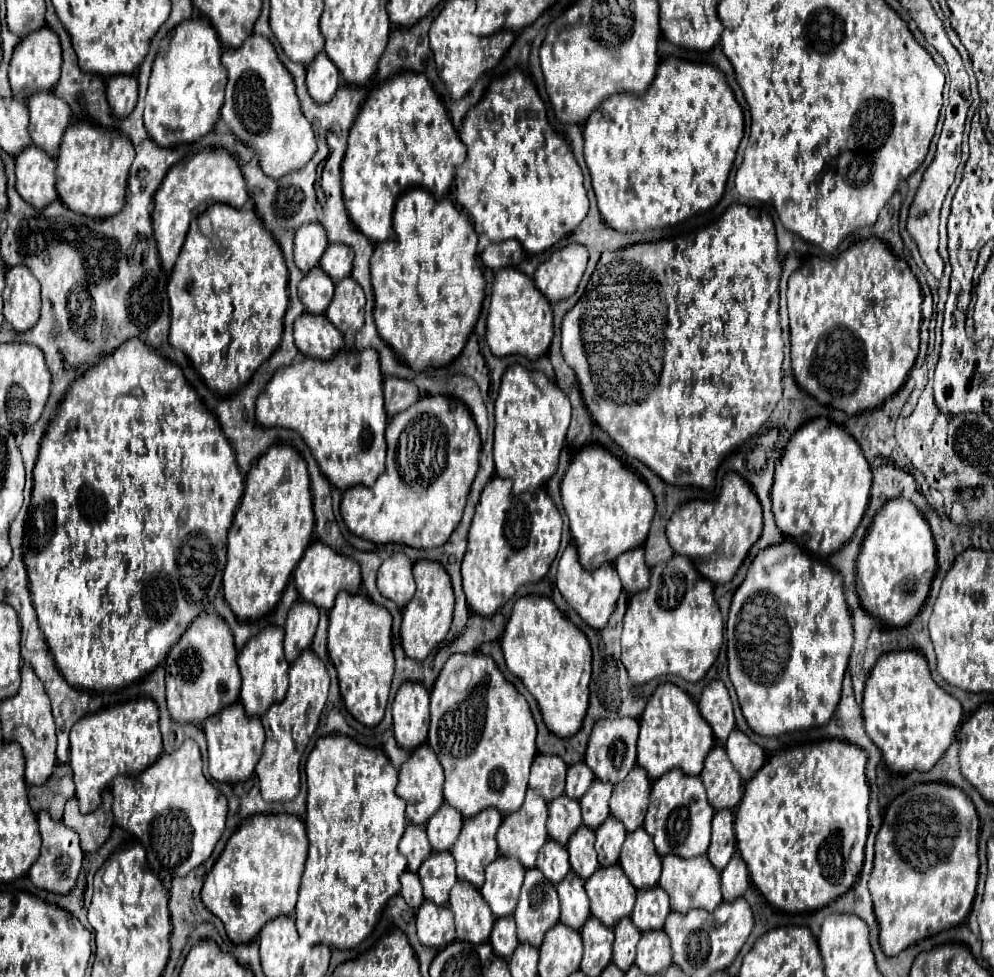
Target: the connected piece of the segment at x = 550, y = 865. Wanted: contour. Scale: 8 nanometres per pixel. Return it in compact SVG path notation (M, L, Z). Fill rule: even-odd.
M549 839L539 855L537 855L537 865L535 865L551 883L559 883L563 879L563 875L567 875L571 871L569 867L569 853L565 849L565 845L557 843L555 839Z

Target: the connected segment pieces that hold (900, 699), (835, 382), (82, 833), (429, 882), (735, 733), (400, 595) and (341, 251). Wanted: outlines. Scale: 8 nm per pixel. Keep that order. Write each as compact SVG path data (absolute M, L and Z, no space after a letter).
M913 649L889 651L871 669L863 693L865 731L895 773L929 771L951 745L963 719L959 699L945 693L929 673L927 659Z
M875 237L859 241L835 259L811 257L789 277L787 301L793 373L799 387L819 403L853 415L879 407L903 387L919 351L923 295L909 265L895 257L883 241Z
M109 789L103 791L101 807L89 815L83 815L79 811L79 803L75 797L67 801L63 823L79 835L83 851L97 851L107 841L115 821L111 813L111 803L113 803L113 797Z
M435 851L431 853L417 871L425 899L445 905L449 899L449 891L457 881L455 875L455 859L449 851Z
M733 729L729 733L725 741L725 751L743 781L751 779L751 775L755 775L755 771L759 771L759 767L763 767L765 763L765 751L739 729Z
M403 551L389 555L379 567L379 575L377 575L379 593L395 601L399 607L405 607L411 595L415 593L415 581L411 575L411 567L413 563Z
M331 243L321 257L321 267L331 277L333 283L339 283L339 279L351 273L351 263L353 263L351 247L343 243Z

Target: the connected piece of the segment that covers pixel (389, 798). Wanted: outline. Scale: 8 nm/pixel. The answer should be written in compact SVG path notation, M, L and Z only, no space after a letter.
M347 735L319 737L309 753L307 765L307 835L309 857L301 879L299 901L295 907L299 937L307 943L327 943L337 949L357 947L375 927L385 903L399 893L399 875L407 861L399 851L399 841L407 827L405 803L397 797L397 769L391 767L383 747L365 747Z

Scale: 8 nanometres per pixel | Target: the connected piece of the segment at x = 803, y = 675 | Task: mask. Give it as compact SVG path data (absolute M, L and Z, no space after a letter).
M785 539L783 543L775 545L775 547L767 547L763 549L753 563L747 569L747 577L745 581L739 585L739 589L733 595L731 601L731 609L729 609L729 619L727 619L727 663L729 663L729 677L731 683L737 691L739 697L739 705L743 709L743 715L749 723L749 727L765 737L777 737L783 733L791 733L791 731L799 731L799 729L809 729L809 727L821 727L825 725L837 703L841 697L841 683L847 671L847 661L851 655L851 645L853 645L853 627L851 627L851 615L849 615L849 607L845 603L845 595L843 595L843 579L841 575L827 563L817 561L815 557L811 557L809 553L805 553L799 543L795 543L795 539Z

